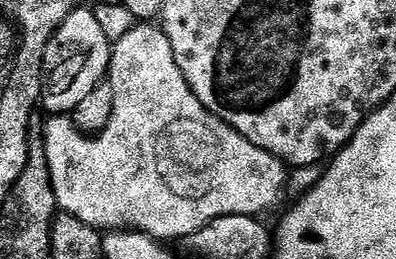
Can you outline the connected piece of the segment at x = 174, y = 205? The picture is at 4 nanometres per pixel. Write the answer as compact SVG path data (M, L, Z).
M136 25L125 34L121 40L114 43L112 48L112 65L110 68L110 82L114 93L114 105L110 113L110 121L106 129L102 129L95 137L89 137L78 130L75 123L68 117L52 117L44 123L44 148L46 161L50 165L50 181L54 189L57 208L65 215L78 217L86 225L96 228L101 233L123 231L127 229L132 233L149 235L157 241L168 239L187 240L198 229L202 229L210 221L218 217L231 215L263 216L263 211L268 211L279 199L285 198L285 184L288 182L289 172L280 159L274 158L270 153L258 149L250 141L246 141L230 125L221 119L213 119L212 114L205 109L194 97L188 82L182 77L182 69L178 69L178 61L174 61L174 51L170 49L170 41L164 36L163 30L156 25Z

